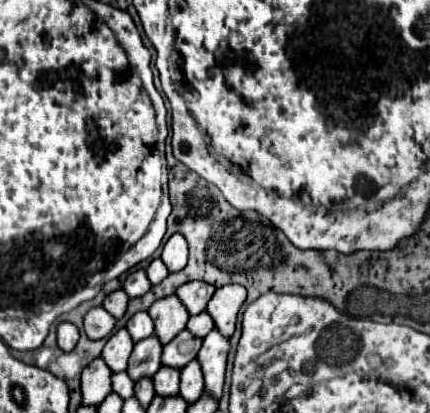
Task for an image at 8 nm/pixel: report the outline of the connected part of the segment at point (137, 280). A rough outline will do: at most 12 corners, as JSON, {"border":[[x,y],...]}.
{"border":[[144,269],[130,273],[124,291],[130,299],[146,295],[152,285]]}

